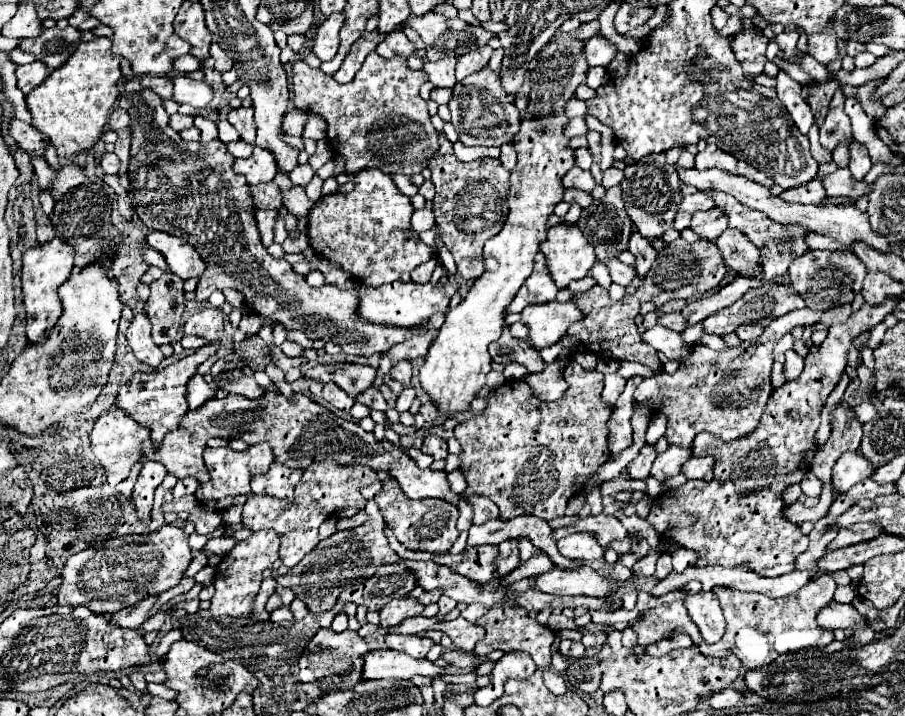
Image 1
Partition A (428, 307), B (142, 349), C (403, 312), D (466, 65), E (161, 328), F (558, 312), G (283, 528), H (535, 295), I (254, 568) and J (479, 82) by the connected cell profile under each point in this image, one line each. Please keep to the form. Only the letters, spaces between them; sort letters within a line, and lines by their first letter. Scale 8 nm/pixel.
A C
B
D
E
F
G
H
I
J

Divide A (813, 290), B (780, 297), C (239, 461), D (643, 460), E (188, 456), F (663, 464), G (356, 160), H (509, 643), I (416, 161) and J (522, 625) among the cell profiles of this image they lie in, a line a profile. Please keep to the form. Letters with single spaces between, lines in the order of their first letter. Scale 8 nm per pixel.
A
B
C
D
E
F
G I
H J

